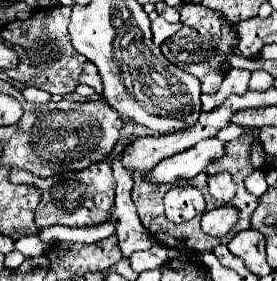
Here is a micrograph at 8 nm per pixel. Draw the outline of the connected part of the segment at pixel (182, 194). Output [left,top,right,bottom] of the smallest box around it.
[165,186,205,222]

